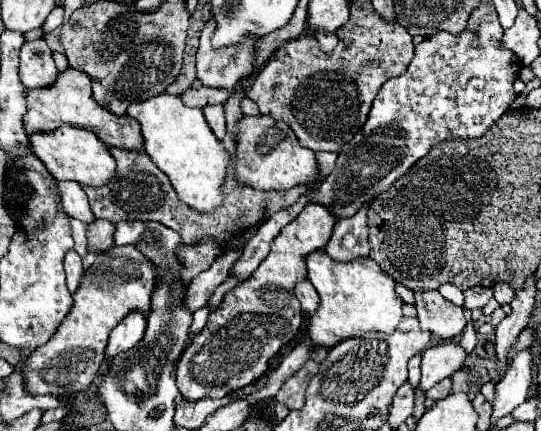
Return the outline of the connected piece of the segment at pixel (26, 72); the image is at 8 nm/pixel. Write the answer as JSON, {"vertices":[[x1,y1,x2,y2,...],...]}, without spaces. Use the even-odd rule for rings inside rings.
{"vertices":[[45,38,25,42,21,46,19,58,21,58,19,76,27,88,53,84,53,80,57,76,57,68,55,68,55,62,51,58,51,50,49,50]]}

